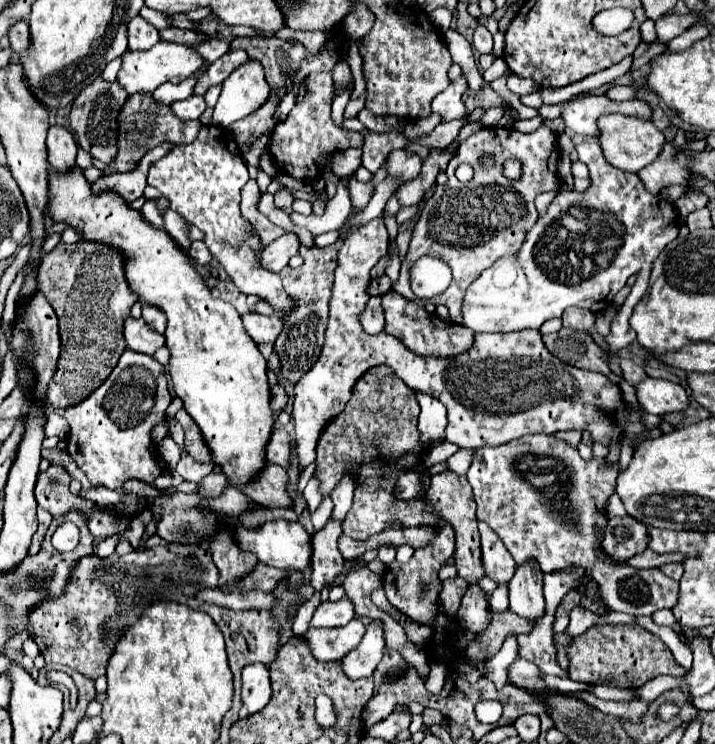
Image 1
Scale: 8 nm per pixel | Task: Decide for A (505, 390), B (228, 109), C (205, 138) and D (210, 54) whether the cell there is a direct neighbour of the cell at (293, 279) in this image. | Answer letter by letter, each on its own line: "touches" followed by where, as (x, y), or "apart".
A: touches (328, 313)
B: apart
C: touches (284, 291)
D: apart

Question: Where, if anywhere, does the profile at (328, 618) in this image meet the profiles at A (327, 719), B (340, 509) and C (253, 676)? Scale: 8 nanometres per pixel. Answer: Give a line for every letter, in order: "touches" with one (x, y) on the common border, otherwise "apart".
A: apart
B: apart
C: apart

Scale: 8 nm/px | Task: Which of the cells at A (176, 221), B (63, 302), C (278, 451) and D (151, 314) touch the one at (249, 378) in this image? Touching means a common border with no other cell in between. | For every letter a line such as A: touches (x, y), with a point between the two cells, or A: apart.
A: touches (174, 240)
B: touches (122, 263)
C: touches (268, 443)
D: touches (161, 311)

